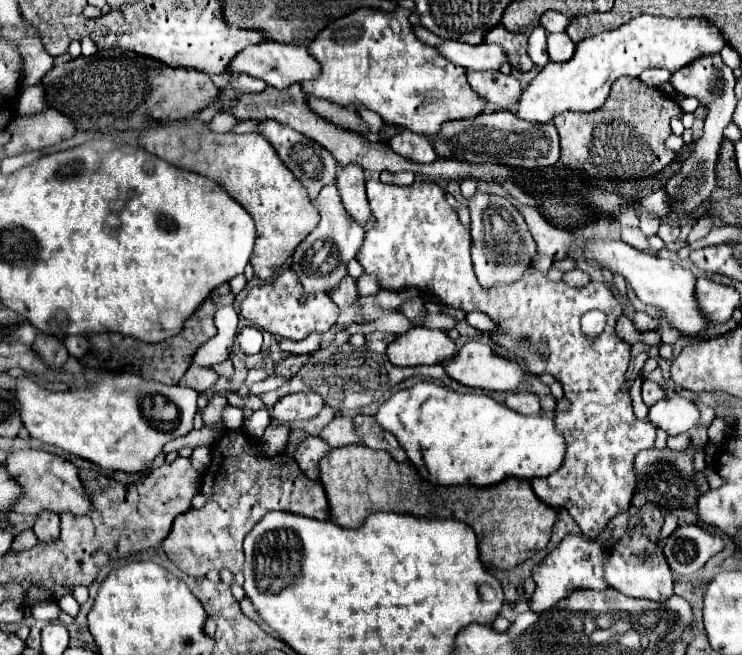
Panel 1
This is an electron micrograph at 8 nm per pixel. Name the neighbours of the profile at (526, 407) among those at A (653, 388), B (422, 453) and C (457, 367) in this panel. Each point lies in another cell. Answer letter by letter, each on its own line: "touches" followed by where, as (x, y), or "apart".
A: apart
B: touches (519, 412)
C: touches (516, 390)

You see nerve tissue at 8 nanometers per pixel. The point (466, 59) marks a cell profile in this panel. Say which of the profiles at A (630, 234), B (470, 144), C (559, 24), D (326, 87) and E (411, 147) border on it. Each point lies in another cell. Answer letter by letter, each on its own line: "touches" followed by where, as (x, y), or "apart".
A: apart
B: apart
C: apart
D: touches (450, 59)
E: apart

